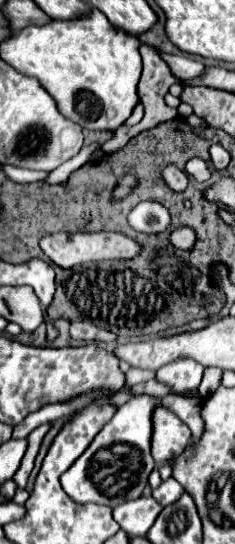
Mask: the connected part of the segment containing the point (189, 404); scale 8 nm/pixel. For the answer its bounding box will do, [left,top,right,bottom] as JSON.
[163,396,203,444]

